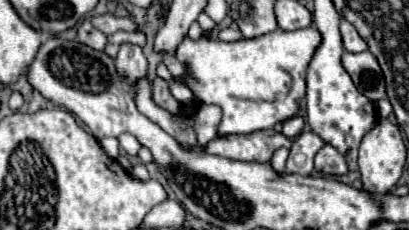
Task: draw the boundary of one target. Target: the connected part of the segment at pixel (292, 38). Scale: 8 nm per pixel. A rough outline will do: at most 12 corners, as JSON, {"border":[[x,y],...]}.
{"border":[[314,26],[252,40],[184,38],[194,104],[218,136],[298,112]]}

